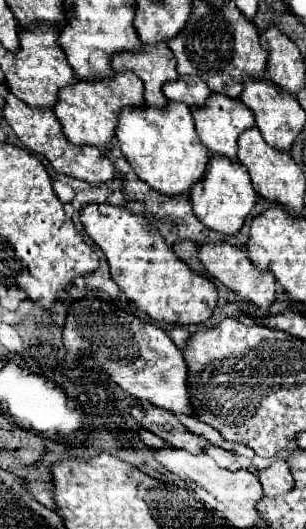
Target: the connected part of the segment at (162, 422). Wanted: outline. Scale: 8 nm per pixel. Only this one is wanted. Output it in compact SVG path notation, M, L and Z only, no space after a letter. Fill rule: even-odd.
M140 401L136 407L130 407L130 413L138 419L138 423L142 423L148 431L156 433L158 437L162 437L164 441L168 441L170 445L178 447L178 449L186 449L190 453L202 455L204 447L208 445L208 441L192 431L188 431L174 413L160 409L148 401Z

